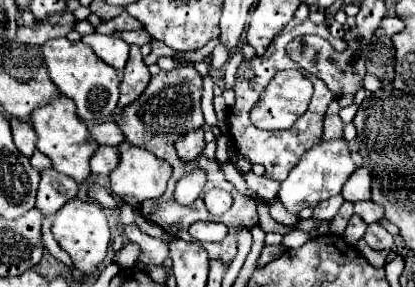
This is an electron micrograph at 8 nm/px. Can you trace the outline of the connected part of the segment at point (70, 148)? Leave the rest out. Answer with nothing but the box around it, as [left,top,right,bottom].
[31,95,97,185]

